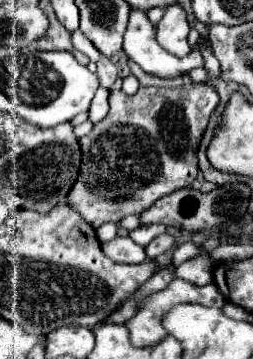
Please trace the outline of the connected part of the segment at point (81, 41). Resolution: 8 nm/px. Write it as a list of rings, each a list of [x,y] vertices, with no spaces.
[[[77,29],[75,33],[73,33],[73,47],[77,49],[77,51],[81,51],[81,53],[85,53],[91,61],[99,61],[99,57],[101,57],[101,53],[91,45],[91,41]]]

